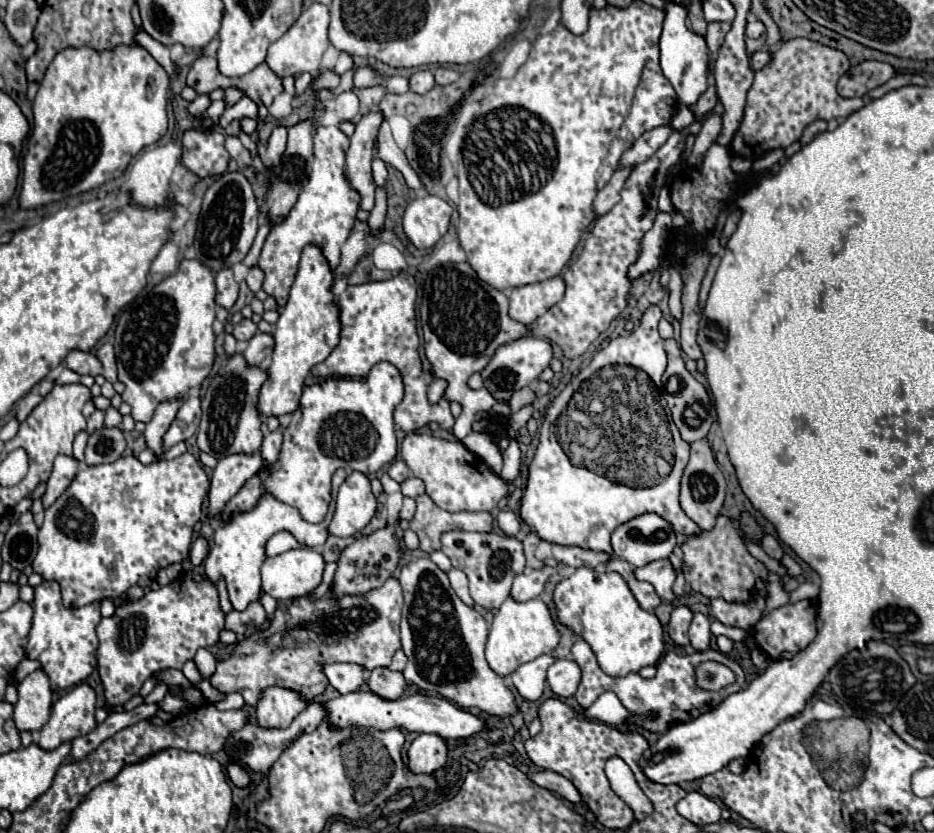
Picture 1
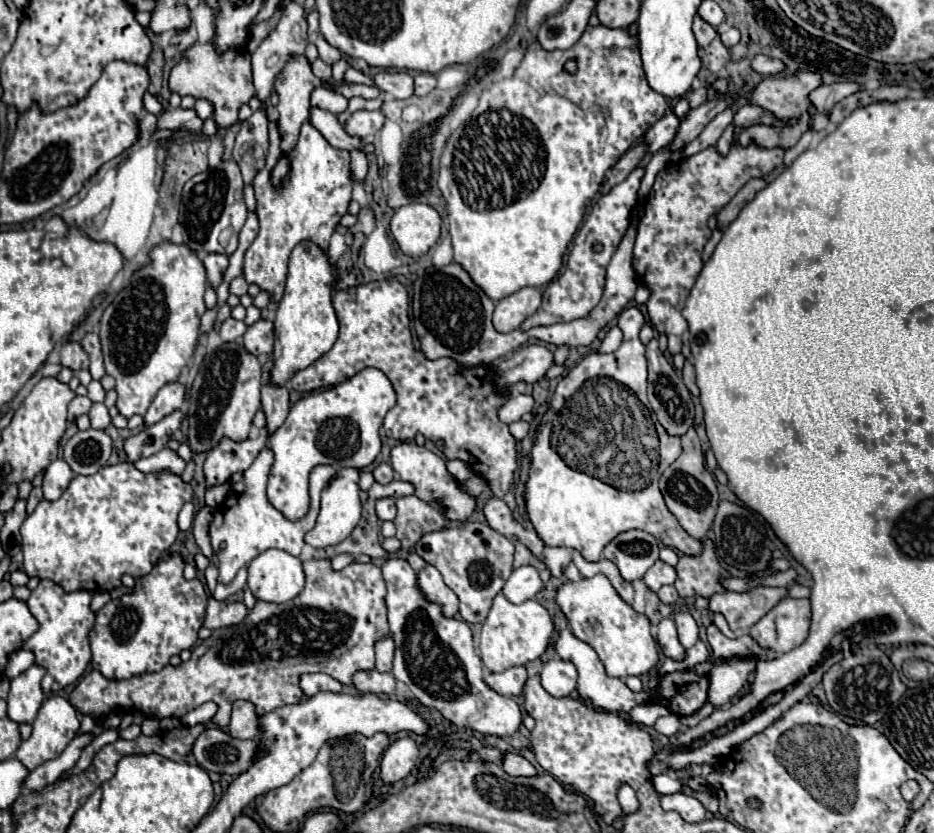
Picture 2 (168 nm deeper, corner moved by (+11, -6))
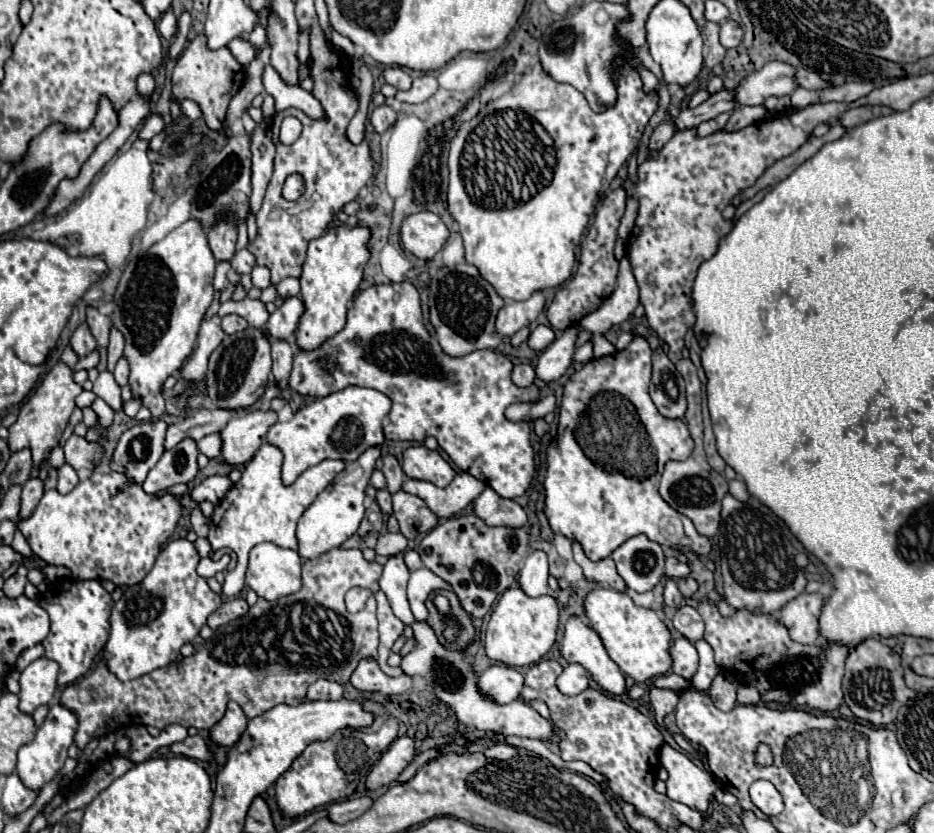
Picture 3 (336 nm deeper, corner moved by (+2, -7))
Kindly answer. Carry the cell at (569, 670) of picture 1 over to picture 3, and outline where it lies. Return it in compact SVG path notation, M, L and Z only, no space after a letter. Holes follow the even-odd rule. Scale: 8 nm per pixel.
M568 664L556 680L556 686L566 696L576 696L590 686L590 676L580 664Z

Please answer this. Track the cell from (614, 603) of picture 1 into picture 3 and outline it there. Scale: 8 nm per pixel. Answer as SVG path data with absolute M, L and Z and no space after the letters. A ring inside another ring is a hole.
M594 588L584 598L584 610L588 626L598 632L608 656L618 664L618 668L634 678L636 682L650 682L656 676L662 676L670 670L670 632L664 622L656 616L654 610L636 606L626 594L612 588Z

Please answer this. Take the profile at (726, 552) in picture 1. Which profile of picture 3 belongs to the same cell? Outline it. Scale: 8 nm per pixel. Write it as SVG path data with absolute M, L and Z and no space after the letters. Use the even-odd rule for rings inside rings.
M688 576L688 578L680 578L680 580L676 580L676 584L678 584L678 590L680 590L686 598L690 598L690 596L700 588L700 584L698 584L692 576Z

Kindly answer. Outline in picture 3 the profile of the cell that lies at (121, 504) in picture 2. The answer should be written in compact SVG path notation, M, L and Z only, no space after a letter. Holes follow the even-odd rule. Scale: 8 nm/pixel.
M94 472L72 492L58 494L46 490L34 514L16 526L28 540L32 552L46 564L66 566L74 580L110 580L116 586L132 586L144 580L164 542L168 542L182 516L182 502L176 494L146 494L142 484L134 484L126 474Z

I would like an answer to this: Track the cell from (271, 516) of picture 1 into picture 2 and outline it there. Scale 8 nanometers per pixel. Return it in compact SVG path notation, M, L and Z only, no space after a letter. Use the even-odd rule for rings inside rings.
M263 447L261 453L257 455L257 459L253 461L253 465L243 473L241 481L237 481L231 487L223 505L217 507L213 513L213 521L209 525L209 537L211 537L211 547L219 559L219 583L225 583L225 585L231 583L233 577L237 575L237 571L241 567L247 567L247 563L265 549L277 547L277 549L283 549L297 557L305 545L305 541L303 541L305 533L313 529L313 523L317 519L319 495L321 495L325 483L329 483L329 479L333 479L333 475L335 475L335 469L331 465L317 465L309 473L309 511L305 517L301 517L297 521L289 521L281 511L277 511L269 503L269 499L265 495L271 463L273 463L273 453L271 453L271 449ZM221 543L225 545L223 549L219 549Z

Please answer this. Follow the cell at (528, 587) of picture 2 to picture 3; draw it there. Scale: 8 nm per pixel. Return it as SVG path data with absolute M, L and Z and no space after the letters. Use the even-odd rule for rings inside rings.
M536 550L524 560L522 570L518 572L518 584L520 584L522 592L526 592L526 596L532 596L532 598L550 594L548 560L546 560L544 552Z

